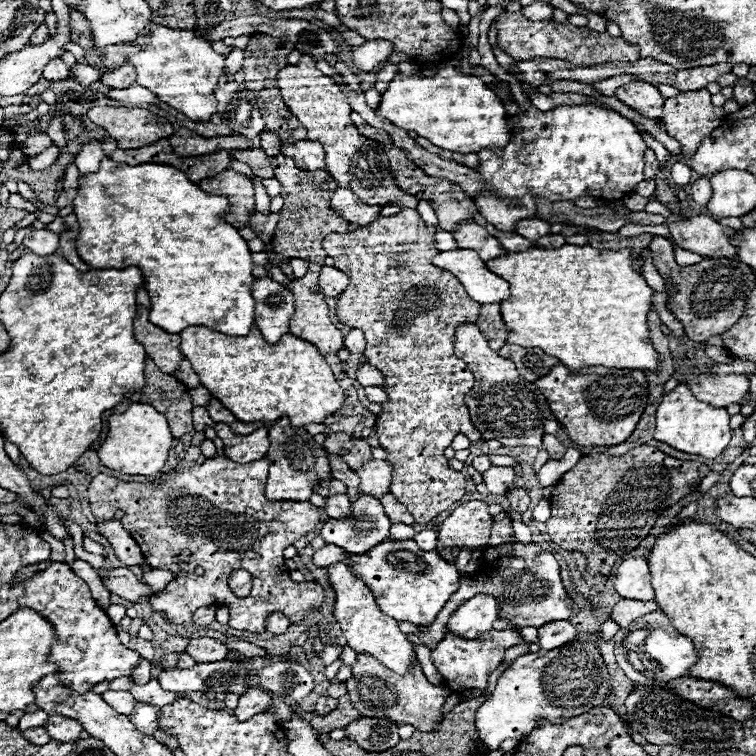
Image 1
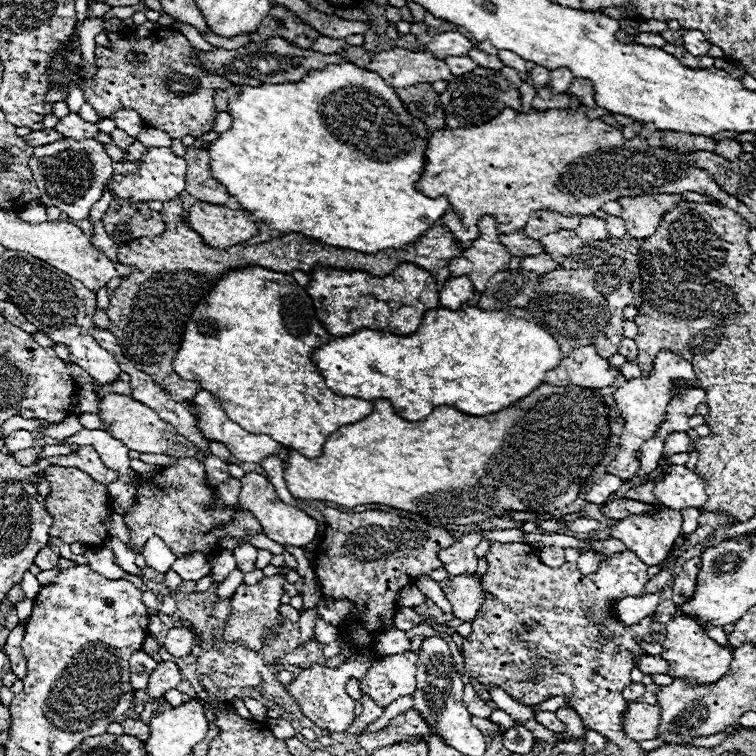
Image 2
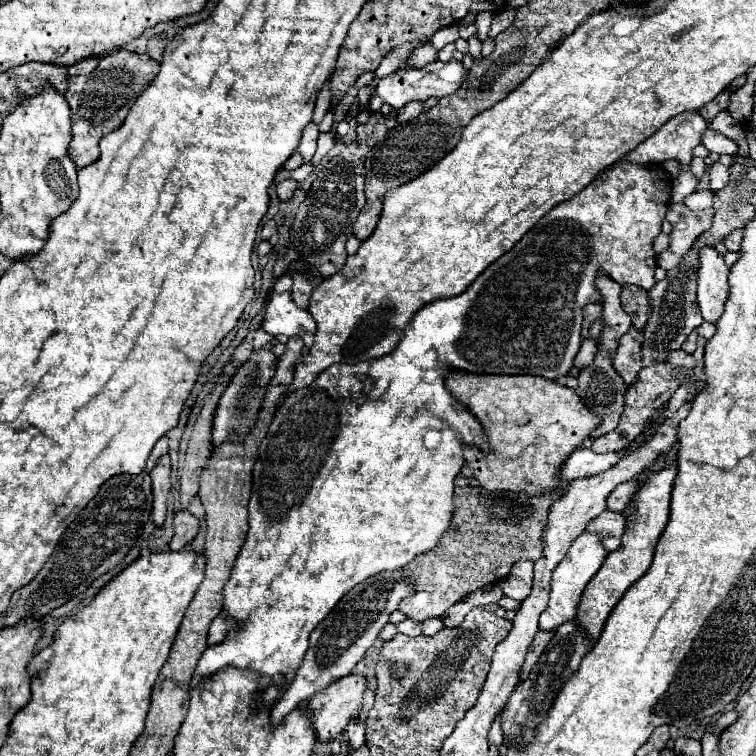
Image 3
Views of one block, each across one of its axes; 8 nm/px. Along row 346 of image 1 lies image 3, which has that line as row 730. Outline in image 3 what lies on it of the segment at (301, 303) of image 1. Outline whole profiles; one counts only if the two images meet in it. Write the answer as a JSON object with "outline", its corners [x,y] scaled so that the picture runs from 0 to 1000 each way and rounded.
{"outline":[[[474,892],[444,897],[434,910],[418,915],[407,934],[415,942],[413,955],[421,968],[421,979],[431,981],[455,968],[466,950],[476,947],[479,921],[487,899]]]}

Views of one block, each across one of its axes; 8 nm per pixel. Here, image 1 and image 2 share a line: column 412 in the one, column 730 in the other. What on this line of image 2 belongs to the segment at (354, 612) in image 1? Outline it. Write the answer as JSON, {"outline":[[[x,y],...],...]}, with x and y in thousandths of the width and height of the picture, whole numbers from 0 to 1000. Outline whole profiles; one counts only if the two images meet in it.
{"outline":[[[894,815],[881,825],[881,844],[873,849],[878,862],[873,870],[878,870],[886,881],[886,894],[889,897],[902,897],[910,899],[910,905],[942,905],[950,902],[966,884],[968,876],[968,854],[958,857],[947,852],[937,839],[929,833],[923,823],[915,823],[910,815]]]}

